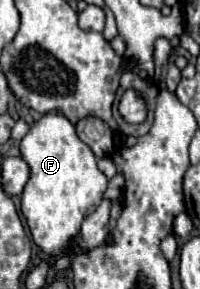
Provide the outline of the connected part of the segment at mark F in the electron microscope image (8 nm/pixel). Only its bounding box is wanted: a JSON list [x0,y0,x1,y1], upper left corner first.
[20,112,108,256]

